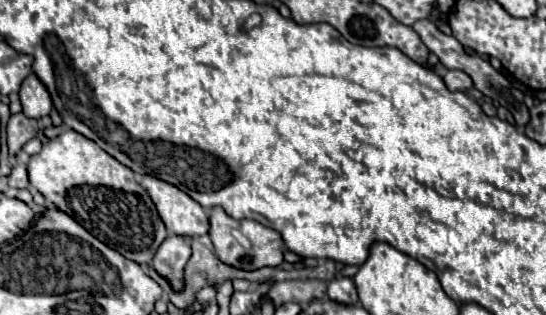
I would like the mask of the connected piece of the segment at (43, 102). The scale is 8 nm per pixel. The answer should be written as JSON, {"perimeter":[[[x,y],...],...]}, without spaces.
{"perimeter":[[[33,73],[23,81],[19,97],[21,97],[25,117],[41,119],[41,117],[49,115],[51,109],[53,109],[53,103],[51,103],[51,97],[49,97],[47,89],[43,87],[43,83]]]}

